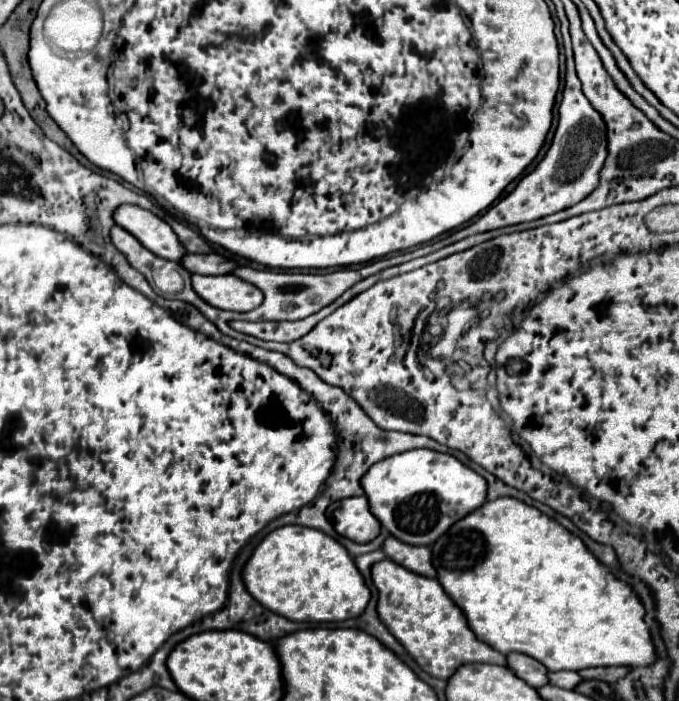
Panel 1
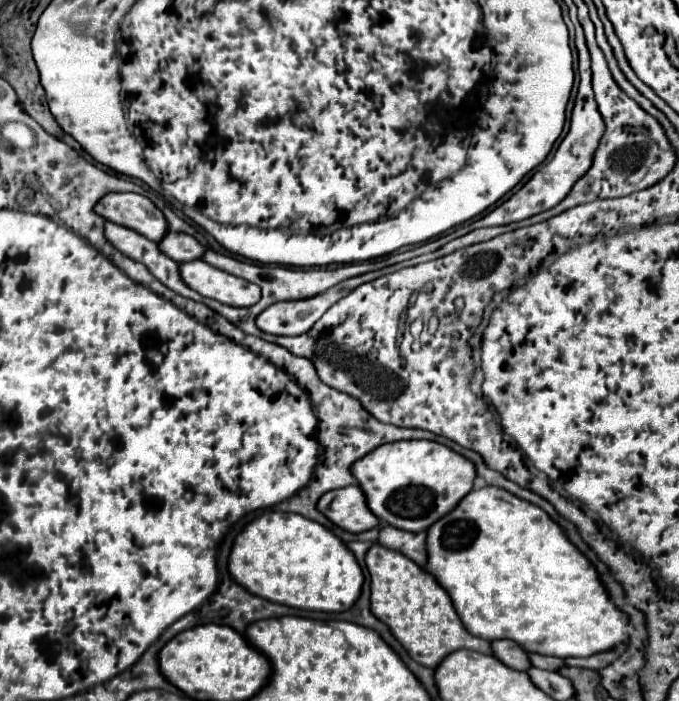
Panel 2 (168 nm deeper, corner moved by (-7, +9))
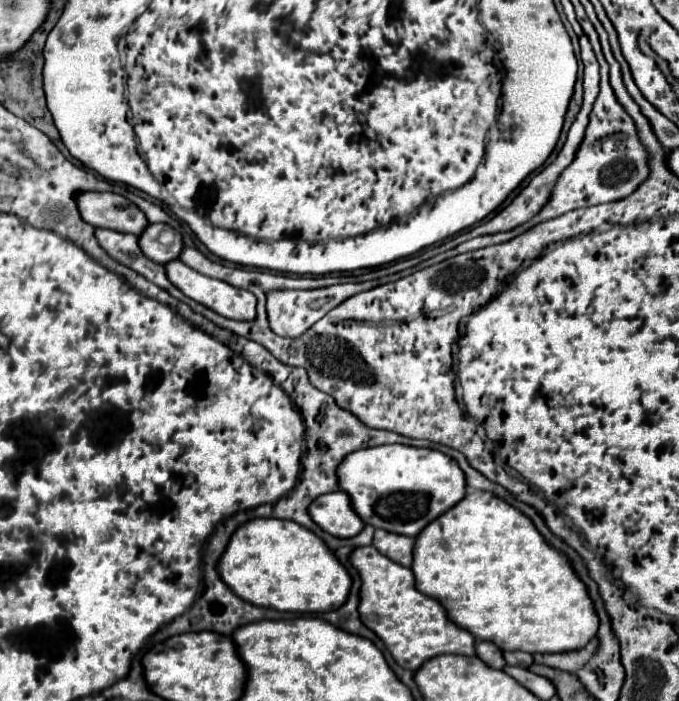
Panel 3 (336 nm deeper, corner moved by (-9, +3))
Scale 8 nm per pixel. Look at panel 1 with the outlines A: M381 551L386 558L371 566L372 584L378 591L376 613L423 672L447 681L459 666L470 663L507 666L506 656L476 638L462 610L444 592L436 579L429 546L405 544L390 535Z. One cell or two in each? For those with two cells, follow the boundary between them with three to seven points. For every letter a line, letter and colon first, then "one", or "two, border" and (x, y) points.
A: two, border (386, 558), (388, 557), (416, 573), (435, 579)

